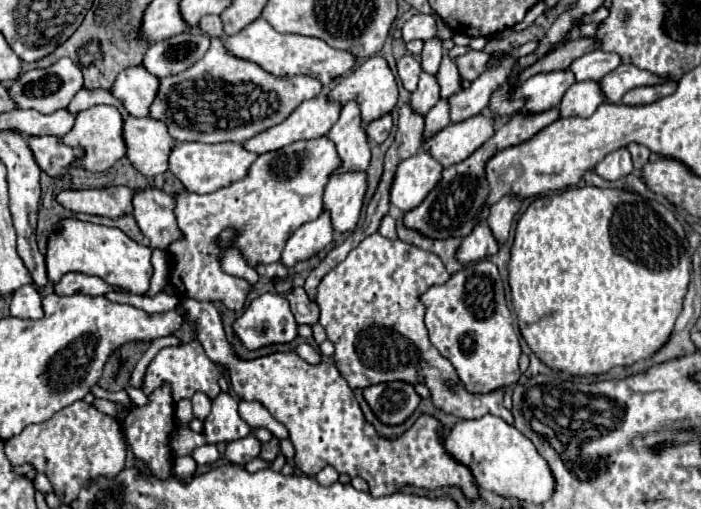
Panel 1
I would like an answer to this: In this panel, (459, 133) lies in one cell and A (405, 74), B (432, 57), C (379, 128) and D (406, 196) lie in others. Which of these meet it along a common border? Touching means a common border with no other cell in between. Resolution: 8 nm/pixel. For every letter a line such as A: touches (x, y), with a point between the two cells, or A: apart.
A: apart
B: apart
C: apart
D: touches (433, 156)

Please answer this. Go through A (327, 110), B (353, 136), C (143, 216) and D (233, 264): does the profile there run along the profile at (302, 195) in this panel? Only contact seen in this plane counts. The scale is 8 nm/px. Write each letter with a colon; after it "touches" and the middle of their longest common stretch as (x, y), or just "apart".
A: touches (292, 142)
B: touches (336, 151)
C: touches (177, 224)
D: touches (231, 274)

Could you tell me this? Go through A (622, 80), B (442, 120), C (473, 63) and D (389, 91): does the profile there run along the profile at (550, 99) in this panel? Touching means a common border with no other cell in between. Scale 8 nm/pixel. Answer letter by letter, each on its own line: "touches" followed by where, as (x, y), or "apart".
A: apart
B: apart
C: apart
D: apart

